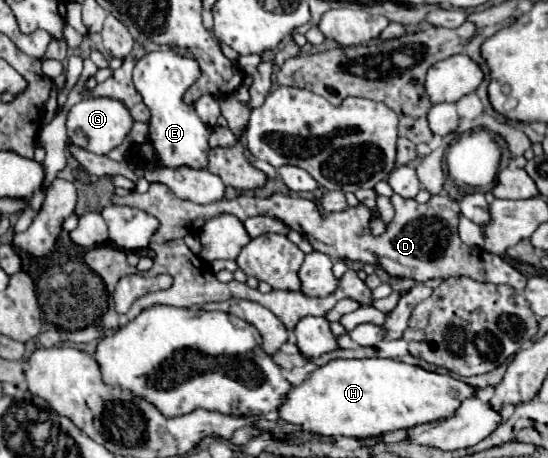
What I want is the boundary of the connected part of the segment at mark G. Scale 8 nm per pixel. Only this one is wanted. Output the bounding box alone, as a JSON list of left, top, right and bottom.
[68,96,132,154]

